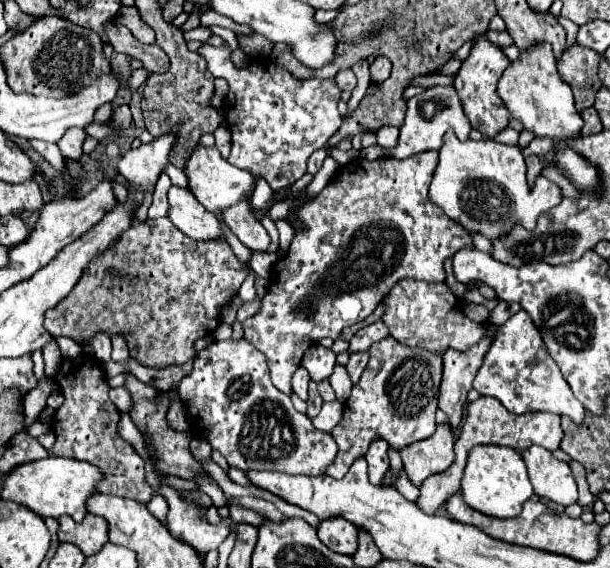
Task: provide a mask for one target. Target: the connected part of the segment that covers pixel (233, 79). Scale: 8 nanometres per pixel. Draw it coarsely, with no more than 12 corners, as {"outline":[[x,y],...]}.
{"outline":[[203,45],[229,83],[229,163],[273,191],[307,173],[339,129],[335,79],[269,57],[243,69]]}

